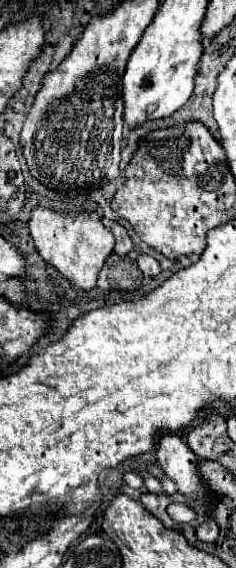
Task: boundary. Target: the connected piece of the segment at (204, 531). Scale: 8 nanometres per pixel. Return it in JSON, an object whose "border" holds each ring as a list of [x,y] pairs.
{"border":[[[207,520],[207,522],[203,522],[203,524],[199,524],[197,526],[197,538],[201,540],[201,542],[213,542],[217,536],[219,536],[219,526],[215,526],[215,520]]]}

